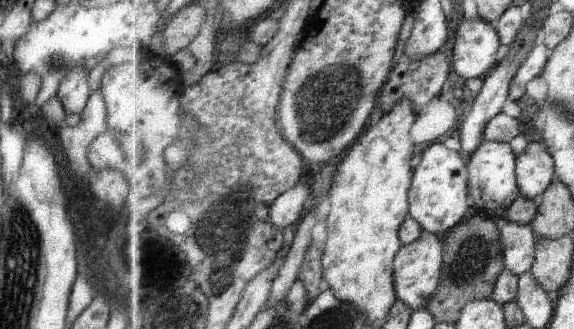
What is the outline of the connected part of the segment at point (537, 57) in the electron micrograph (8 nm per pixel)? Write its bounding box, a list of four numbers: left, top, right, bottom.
[509,43,550,104]

